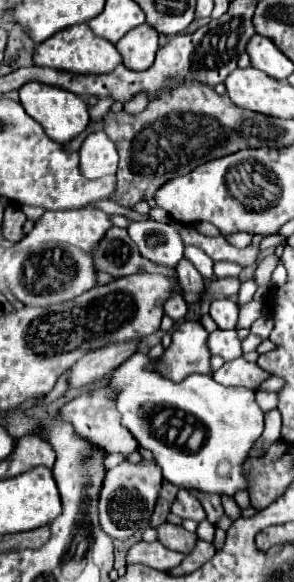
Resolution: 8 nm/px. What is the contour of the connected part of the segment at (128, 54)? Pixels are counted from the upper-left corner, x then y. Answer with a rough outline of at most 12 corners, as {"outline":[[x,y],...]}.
{"outline":[[148,24],[126,32],[116,48],[130,70],[150,68],[160,34]]}

